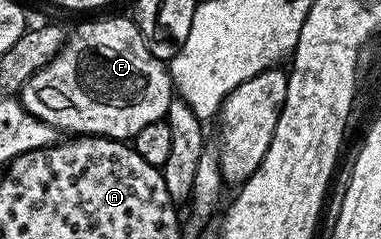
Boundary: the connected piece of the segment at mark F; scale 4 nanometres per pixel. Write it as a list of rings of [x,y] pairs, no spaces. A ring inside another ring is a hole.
[[[101,17],[98,21],[85,21],[65,38],[65,45],[57,57],[48,61],[36,75],[19,90],[23,108],[40,121],[53,125],[58,131],[73,128],[81,135],[111,137],[114,141],[131,139],[143,127],[162,120],[170,102],[175,99],[173,79],[166,62],[155,59],[145,46],[136,20],[129,17]]]

